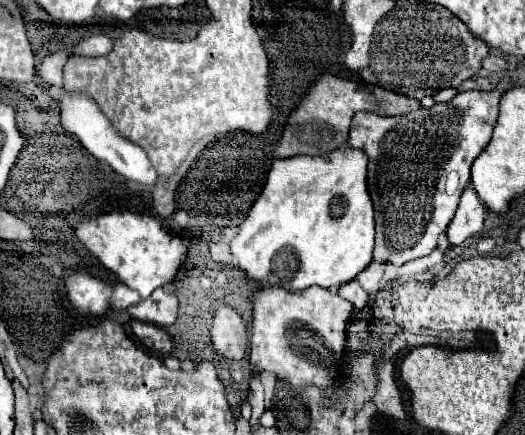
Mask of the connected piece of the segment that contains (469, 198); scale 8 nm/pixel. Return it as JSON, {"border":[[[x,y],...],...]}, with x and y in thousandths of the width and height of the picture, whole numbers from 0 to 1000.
{"border":[[[891,423],[891,432],[876,451],[872,483],[853,520],[853,556],[872,566],[888,547],[907,538],[922,515],[922,492],[926,492],[926,478],[918,460],[907,451],[899,423]]]}

